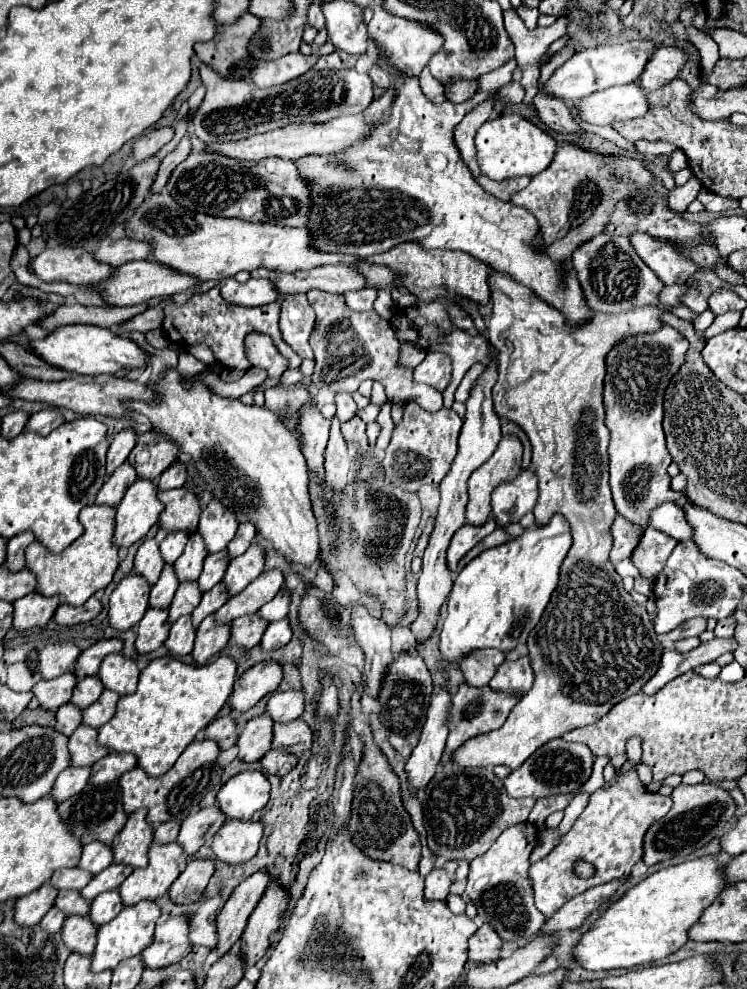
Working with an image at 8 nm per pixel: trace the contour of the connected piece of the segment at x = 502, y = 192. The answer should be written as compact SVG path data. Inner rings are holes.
M481 176L477 182L481 184L481 188L483 188L485 192L493 194L495 198L499 198L499 200L503 200L503 202L509 202L509 198L511 198L515 192L523 190L523 188L529 184L529 178L511 178L511 180L503 180L503 182L493 182L493 180L489 180L487 176Z

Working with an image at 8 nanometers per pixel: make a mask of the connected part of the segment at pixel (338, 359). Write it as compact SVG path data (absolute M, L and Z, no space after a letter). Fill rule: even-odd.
M309 290L307 298L317 312L317 324L311 332L311 348L315 352L315 372L311 378L317 388L353 394L363 380L371 378L385 386L387 398L391 402L417 402L427 412L437 412L443 406L443 396L435 388L415 386L411 378L413 370L403 370L397 366L401 344L397 342L391 324L383 320L375 310L351 310L347 308L343 296L321 290Z

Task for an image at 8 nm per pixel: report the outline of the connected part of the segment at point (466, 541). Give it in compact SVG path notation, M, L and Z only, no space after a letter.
M489 518L487 520L487 524L483 524L483 526L469 526L469 524L465 524L463 528L459 528L457 532L455 532L455 536L451 538L451 544L449 544L449 548L447 548L447 566L449 566L449 570L451 572L457 572L457 564L459 564L459 560L475 546L475 544L479 544L487 534L491 534L495 530L495 520L493 518Z

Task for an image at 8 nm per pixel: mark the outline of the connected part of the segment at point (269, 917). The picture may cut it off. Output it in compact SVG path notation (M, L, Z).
M271 884L253 914L249 916L247 928L239 942L243 972L247 972L265 956L269 948L269 936L279 928L281 912L285 910L285 894L287 892L279 884Z

